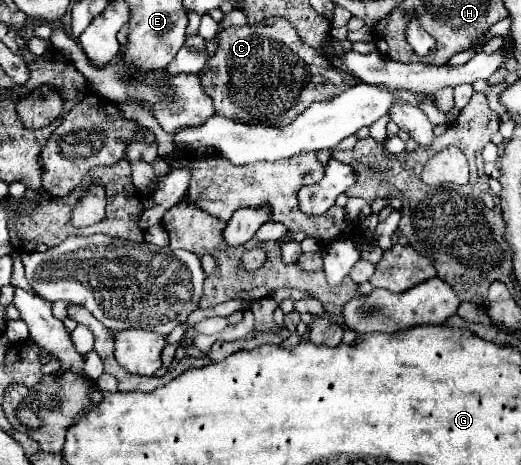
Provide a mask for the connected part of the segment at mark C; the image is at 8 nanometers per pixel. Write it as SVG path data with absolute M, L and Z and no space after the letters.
M264 19L262 23L246 25L246 27L226 27L220 33L216 55L212 57L212 67L200 75L204 91L214 99L214 109L218 115L228 115L228 119L236 119L240 123L256 123L256 125L272 125L284 127L296 119L302 111L306 111L314 101L328 101L340 91L356 85L356 79L330 65L330 61L316 53L314 47L304 43L298 31L286 23L286 19Z

